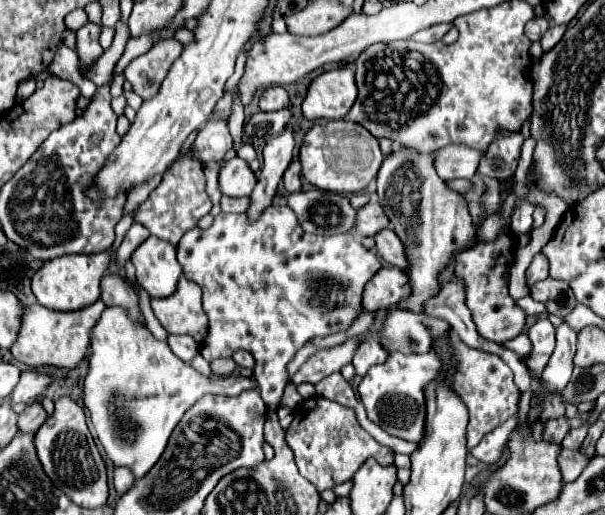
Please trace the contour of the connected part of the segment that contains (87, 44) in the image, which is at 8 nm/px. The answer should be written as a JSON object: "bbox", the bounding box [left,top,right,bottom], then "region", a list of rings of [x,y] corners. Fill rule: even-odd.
{"bbox":[77,21,103,67],"region":[[[89,21],[77,31],[77,55],[79,55],[81,67],[95,61],[103,53],[99,45],[99,33],[101,33],[101,27]]]}

